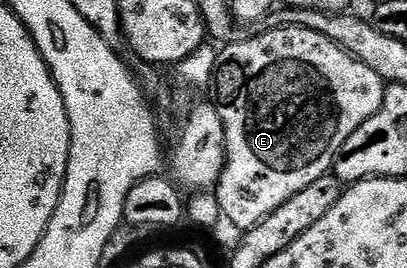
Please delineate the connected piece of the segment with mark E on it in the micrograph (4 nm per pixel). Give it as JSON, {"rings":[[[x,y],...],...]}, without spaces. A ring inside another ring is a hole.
{"rings":[[[300,26],[267,28],[264,34],[255,34],[252,38],[241,38],[228,41],[218,51],[215,59],[215,77],[213,79],[215,98],[213,97],[213,102],[219,111],[223,125],[225,161],[221,176],[213,187],[213,193],[219,205],[220,215],[226,221],[228,218],[239,229],[239,232],[246,232],[252,230],[257,224],[261,224],[261,220],[265,220],[265,216],[269,216],[269,212],[277,212],[277,208],[281,208],[281,204],[285,204],[285,200],[289,200],[289,196],[297,196],[297,192],[301,192],[301,188],[309,188],[309,184],[313,184],[313,180],[317,180],[334,167],[335,158],[341,152],[345,140],[349,140],[349,136],[353,136],[353,132],[357,132],[357,128],[361,128],[361,124],[365,124],[365,120],[369,120],[381,108],[385,83],[381,76],[377,76],[377,72],[373,72],[373,68],[369,68],[369,64],[361,64],[361,60],[353,57],[348,50],[342,50],[340,46],[333,44],[333,40],[329,40],[325,36],[321,36],[321,32],[313,32],[309,28]]]}

